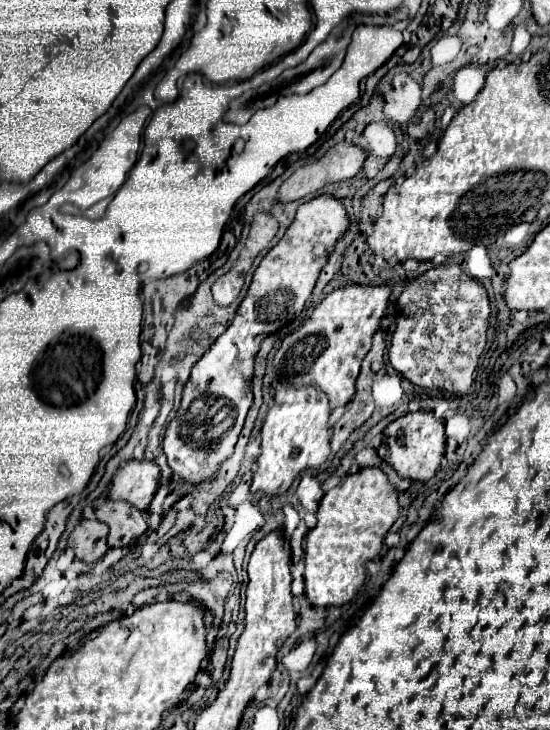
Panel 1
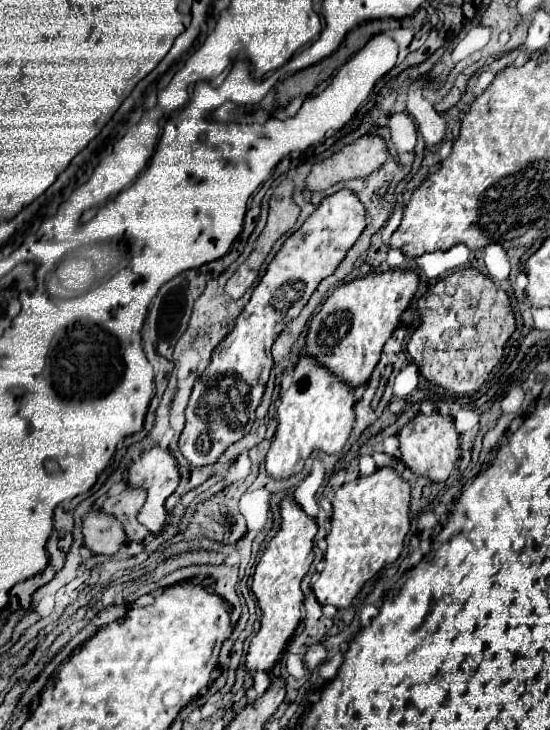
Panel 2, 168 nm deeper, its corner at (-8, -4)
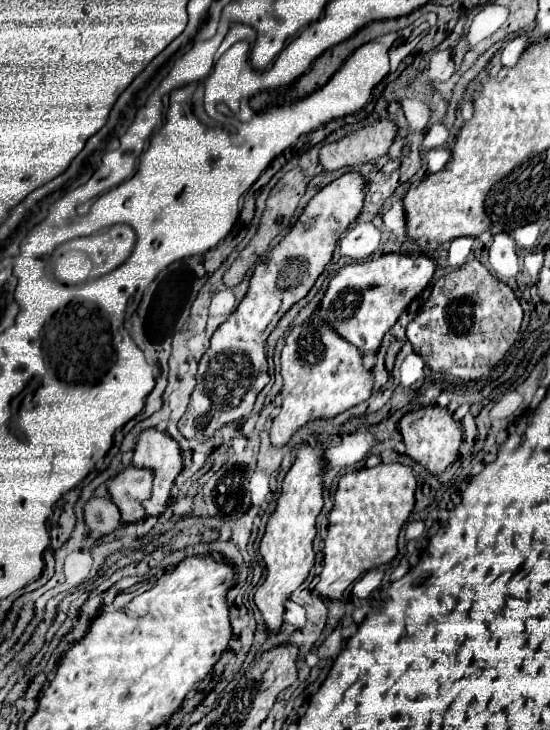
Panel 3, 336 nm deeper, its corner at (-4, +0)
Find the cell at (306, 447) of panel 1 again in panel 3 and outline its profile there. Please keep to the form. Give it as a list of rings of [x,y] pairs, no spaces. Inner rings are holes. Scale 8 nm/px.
[[[320,318],[290,330],[282,350],[282,378],[282,408],[270,428],[274,448],[286,446],[290,438],[308,422],[332,420],[352,406],[368,400],[372,392],[372,374],[364,370],[358,348],[342,340]]]

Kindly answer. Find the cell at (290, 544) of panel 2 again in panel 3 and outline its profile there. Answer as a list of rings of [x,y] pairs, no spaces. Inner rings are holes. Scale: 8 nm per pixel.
[[[304,446],[298,452],[294,466],[288,470],[282,482],[282,492],[272,512],[264,538],[260,542],[260,556],[266,566],[266,578],[258,588],[254,602],[260,608],[260,614],[266,622],[266,630],[270,636],[276,636],[284,624],[284,604],[290,594],[306,580],[310,568],[314,566],[314,550],[312,542],[316,536],[316,516],[320,514],[322,502],[322,474],[324,474],[324,458],[312,448]]]

